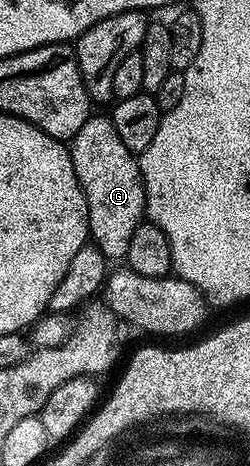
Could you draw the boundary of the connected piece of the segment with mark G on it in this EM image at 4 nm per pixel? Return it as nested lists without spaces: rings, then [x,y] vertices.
[[[90,116],[90,119],[70,140],[72,167],[87,199],[88,229],[92,244],[106,260],[122,260],[135,227],[145,217],[145,182],[136,154],[124,147],[108,117]]]

